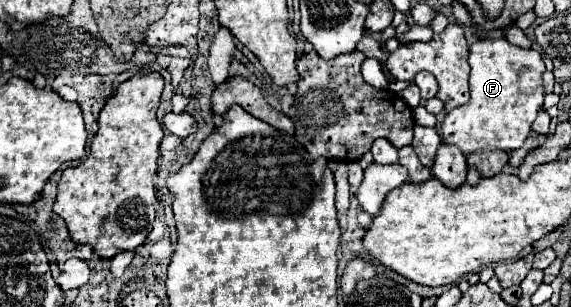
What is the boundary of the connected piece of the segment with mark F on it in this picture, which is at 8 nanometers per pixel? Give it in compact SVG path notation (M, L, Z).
M478 39L470 47L468 63L472 69L470 71L470 101L466 105L452 109L446 115L442 123L442 141L460 147L464 155L470 155L476 149L484 149L484 147L498 147L502 151L514 151L522 147L544 101L542 73L546 71L546 65L544 65L542 53L538 49L516 47L508 43L506 39Z

